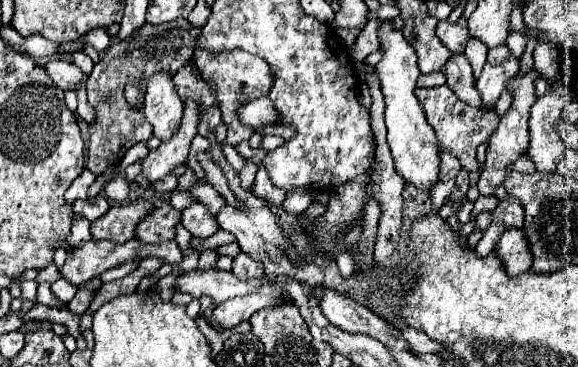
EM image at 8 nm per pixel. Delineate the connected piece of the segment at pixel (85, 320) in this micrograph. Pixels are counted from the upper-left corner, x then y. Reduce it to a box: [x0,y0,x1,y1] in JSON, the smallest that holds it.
[80,314,94,348]

